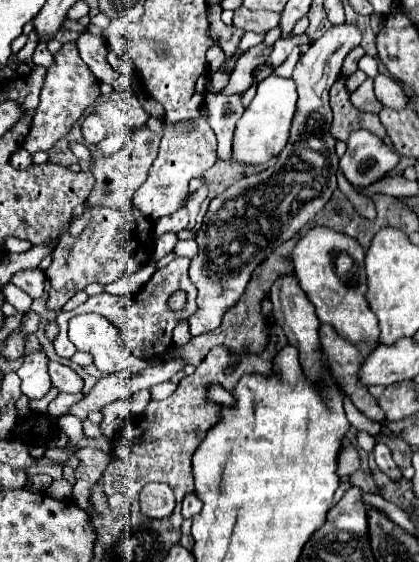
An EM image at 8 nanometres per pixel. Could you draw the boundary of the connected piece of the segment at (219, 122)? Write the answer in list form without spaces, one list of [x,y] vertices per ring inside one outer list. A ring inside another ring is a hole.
[[[209,94],[207,102],[209,102],[209,126],[213,128],[215,136],[217,136],[217,156],[221,160],[229,160],[231,158],[231,138],[235,132],[235,124],[241,118],[241,114],[245,112],[243,102],[241,102],[243,94],[231,94],[231,96],[219,96],[219,94]]]

